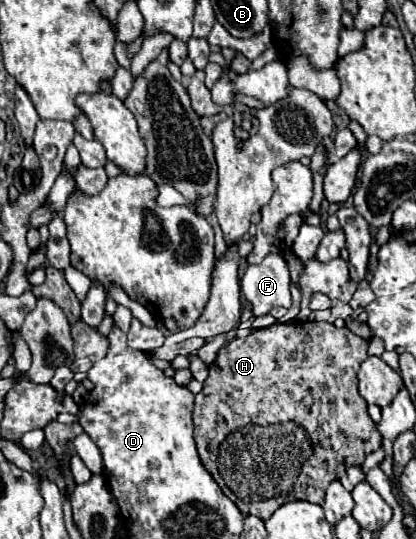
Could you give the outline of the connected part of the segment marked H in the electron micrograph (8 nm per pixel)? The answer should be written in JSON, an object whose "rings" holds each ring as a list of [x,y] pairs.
{"rings":[[[275,323],[267,329],[257,329],[255,333],[247,335],[245,339],[235,339],[229,345],[221,347],[217,353],[215,363],[209,367],[209,377],[203,383],[203,391],[195,395],[195,409],[193,409],[193,423],[195,423],[195,445],[201,457],[203,467],[211,473],[211,477],[219,483],[221,491],[239,507],[241,513],[255,515],[259,519],[269,519],[273,511],[277,511],[283,503],[291,501],[309,501],[309,503],[323,503],[323,493],[327,485],[339,479],[337,471],[345,471],[349,465],[361,467],[365,457],[382,446],[382,436],[377,431],[377,425],[367,413],[367,401],[357,393],[357,371],[359,363],[369,357],[367,341],[353,335],[347,327],[335,327],[331,323]]]}

